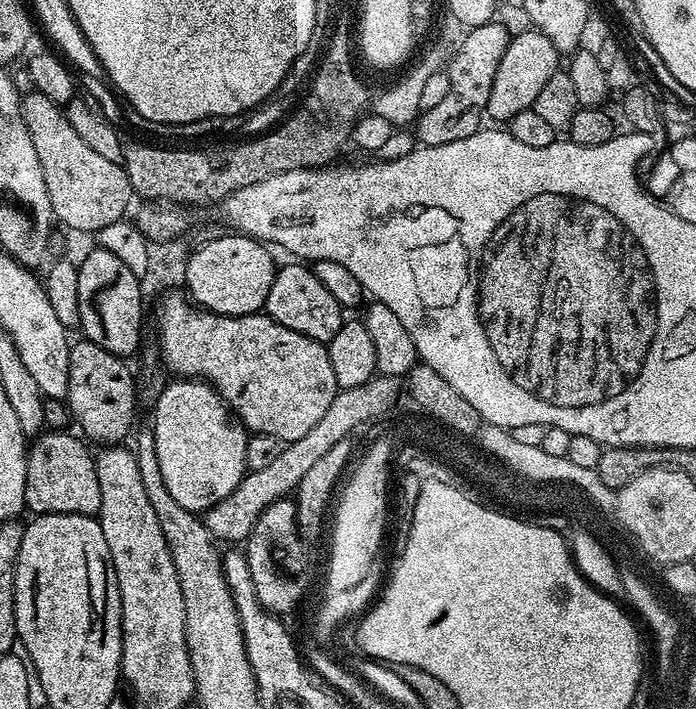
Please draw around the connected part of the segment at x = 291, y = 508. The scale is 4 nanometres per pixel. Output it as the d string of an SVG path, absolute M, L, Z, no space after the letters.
M285 498L262 510L246 541L254 594L267 612L281 618L287 617L287 612L294 611L304 596L304 540L300 532L302 526L296 521L295 499Z

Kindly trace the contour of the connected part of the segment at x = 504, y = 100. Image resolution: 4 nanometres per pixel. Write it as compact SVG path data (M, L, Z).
M527 30L511 37L506 46L506 54L502 54L502 62L498 62L498 74L494 74L494 86L490 86L490 98L486 109L496 120L507 122L514 118L514 114L522 114L532 106L534 98L546 86L547 80L554 78L554 74L561 71L562 54L539 30Z

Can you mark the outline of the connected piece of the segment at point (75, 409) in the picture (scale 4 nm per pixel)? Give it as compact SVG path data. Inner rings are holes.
M80 338L70 347L70 386L66 397L71 419L80 423L79 431L89 441L97 440L97 445L112 446L124 435L133 431L138 416L136 402L136 379L133 369L127 368L121 357L102 350L102 346Z

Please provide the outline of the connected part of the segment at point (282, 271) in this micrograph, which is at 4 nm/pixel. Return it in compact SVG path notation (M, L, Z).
M300 262L288 263L292 264L286 265L285 268L283 265L277 271L270 286L270 294L266 294L263 311L274 322L286 326L286 330L298 330L298 334L306 334L306 338L314 338L319 344L327 345L344 325L345 309L341 308L334 294L330 294L330 290L326 290L322 282L318 282L311 267Z

